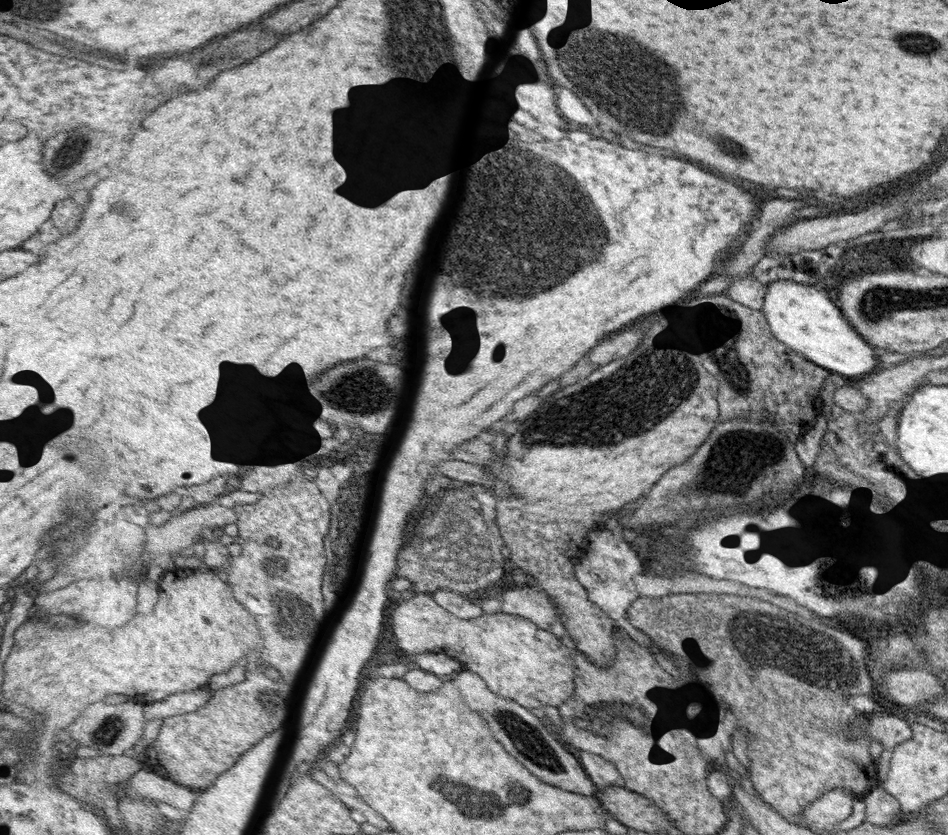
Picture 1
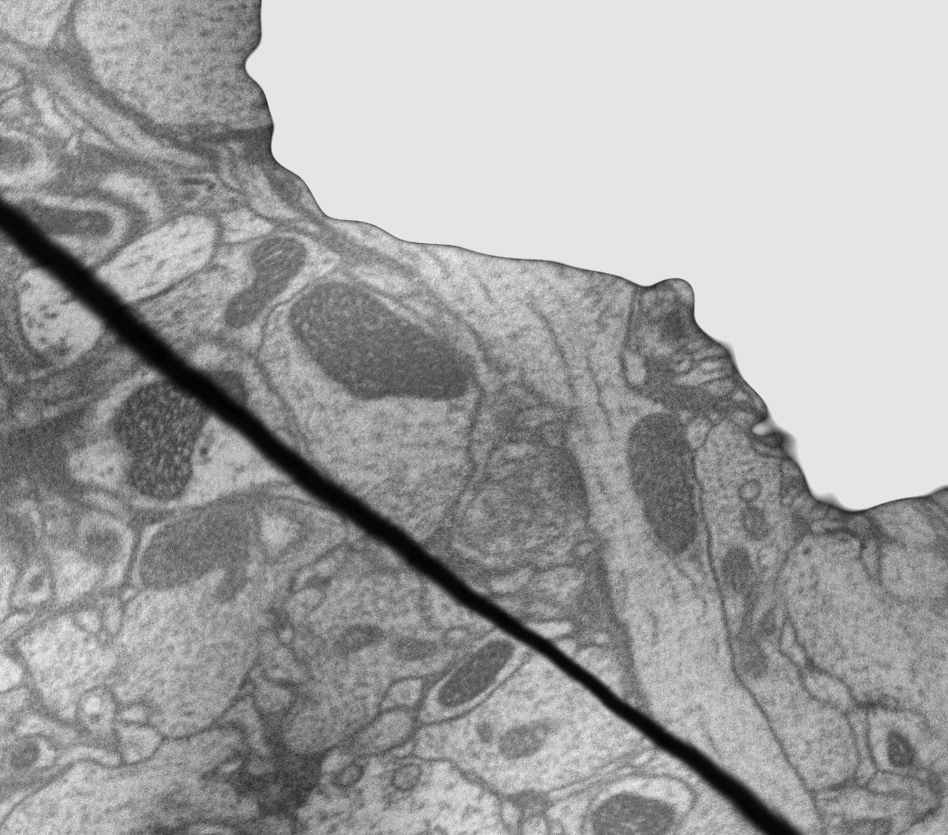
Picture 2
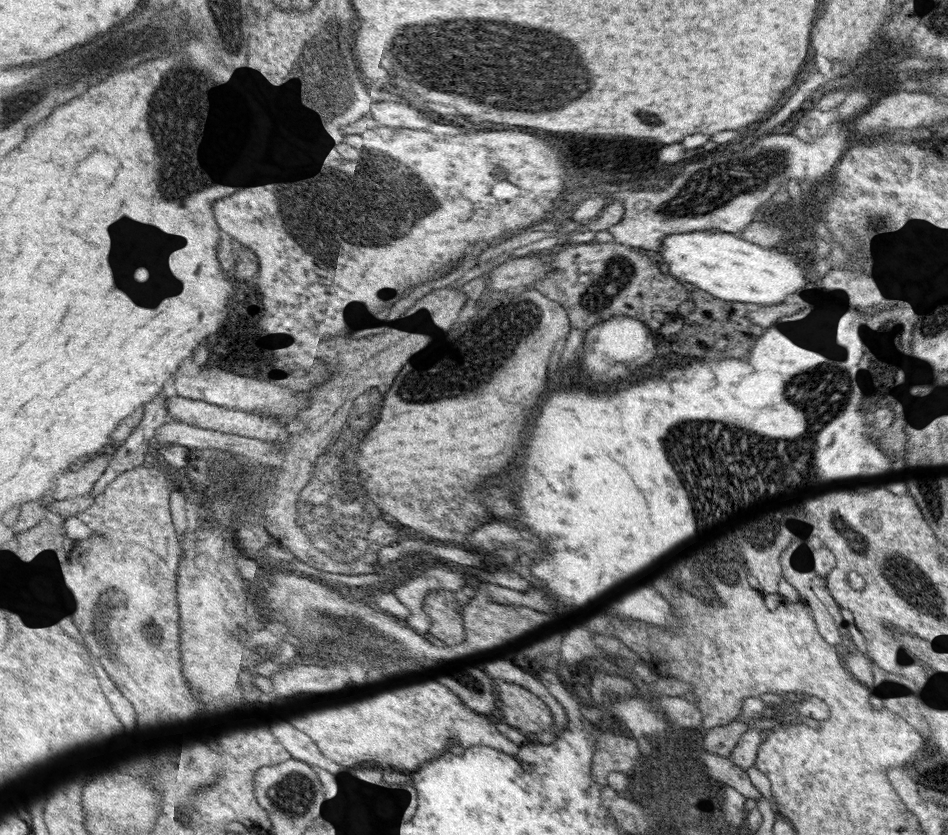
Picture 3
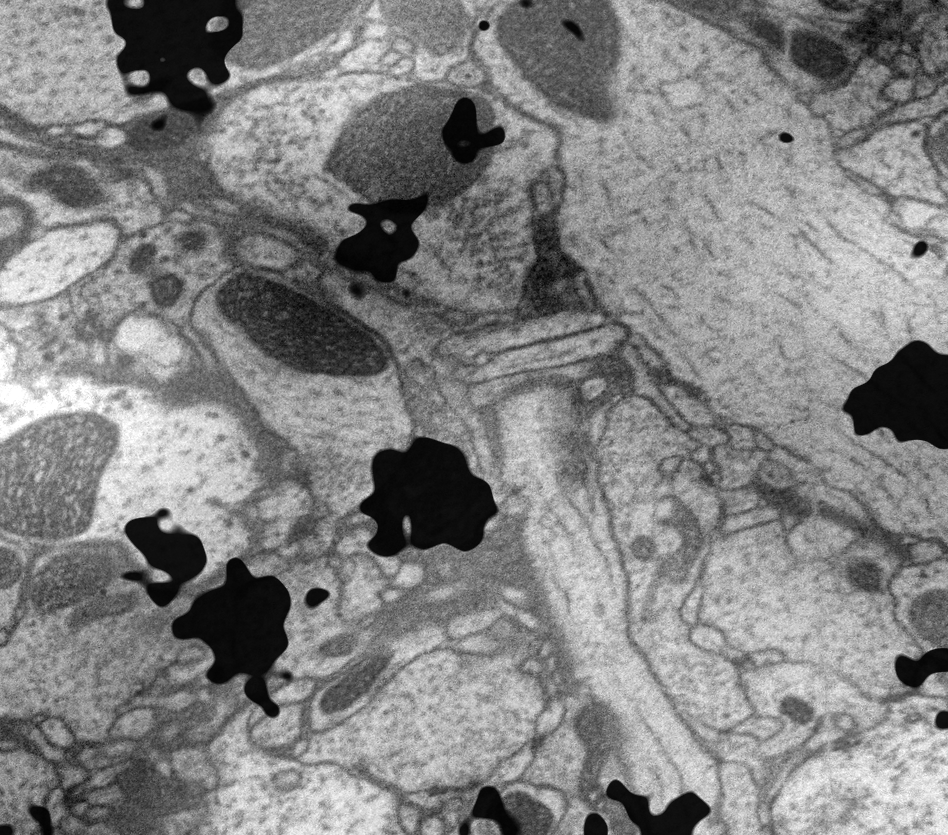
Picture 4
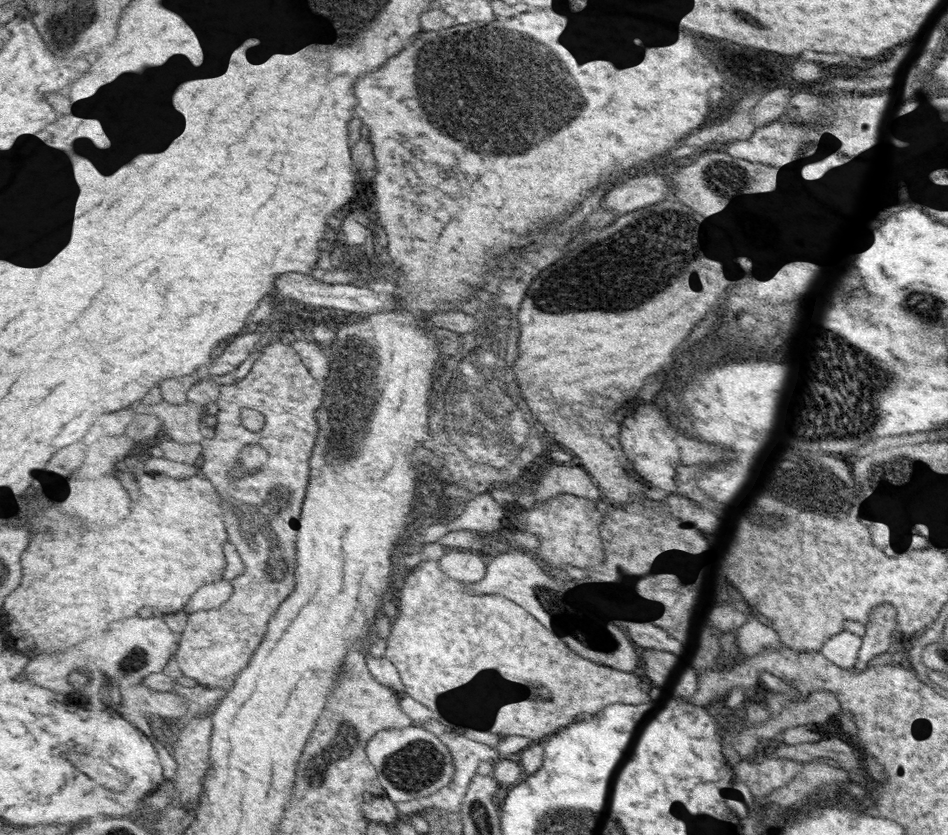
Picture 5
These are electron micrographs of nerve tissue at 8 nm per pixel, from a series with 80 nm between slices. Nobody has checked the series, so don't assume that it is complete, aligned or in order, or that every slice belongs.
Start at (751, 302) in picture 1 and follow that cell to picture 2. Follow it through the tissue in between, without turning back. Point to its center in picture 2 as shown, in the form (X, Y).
(239, 226)

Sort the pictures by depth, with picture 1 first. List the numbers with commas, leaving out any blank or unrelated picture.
1, 2, 5, 4, 3

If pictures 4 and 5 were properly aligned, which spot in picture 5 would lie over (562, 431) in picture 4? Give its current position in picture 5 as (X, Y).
(353, 378)

